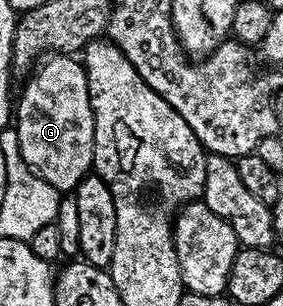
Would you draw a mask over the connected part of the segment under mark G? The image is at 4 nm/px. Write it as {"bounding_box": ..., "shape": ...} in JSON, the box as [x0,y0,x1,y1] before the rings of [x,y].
{"bounding_box":[16,54,94,194],"shape":[[[54,54],[46,62],[42,69],[39,67],[29,77],[31,80],[27,82],[22,97],[16,100],[20,154],[28,167],[44,178],[44,182],[48,182],[59,194],[70,194],[83,178],[91,175],[94,166],[94,111],[90,105],[86,69],[81,63],[70,54]]]}

